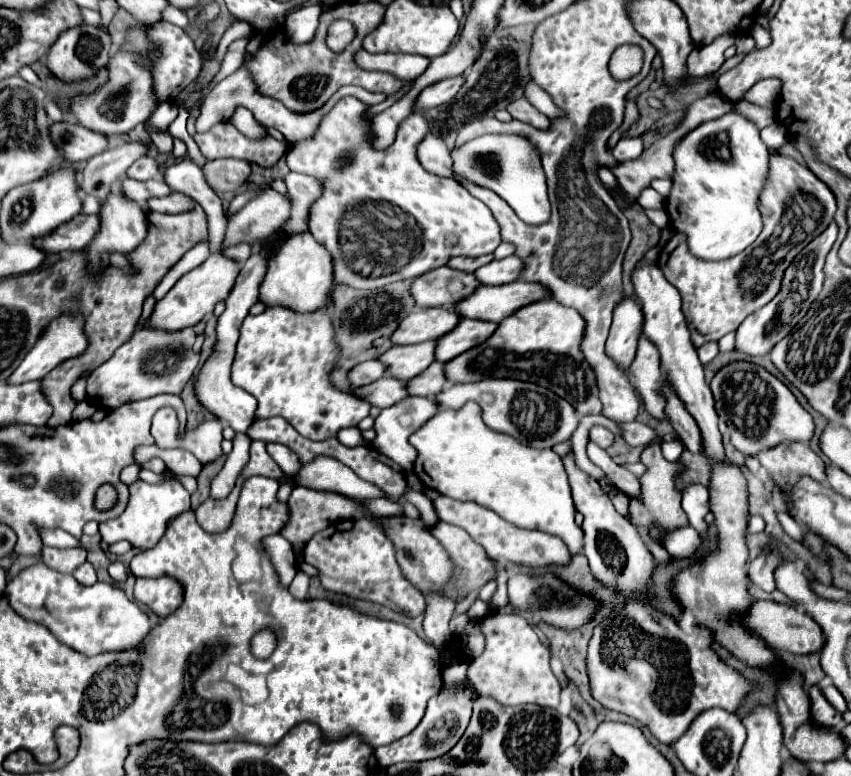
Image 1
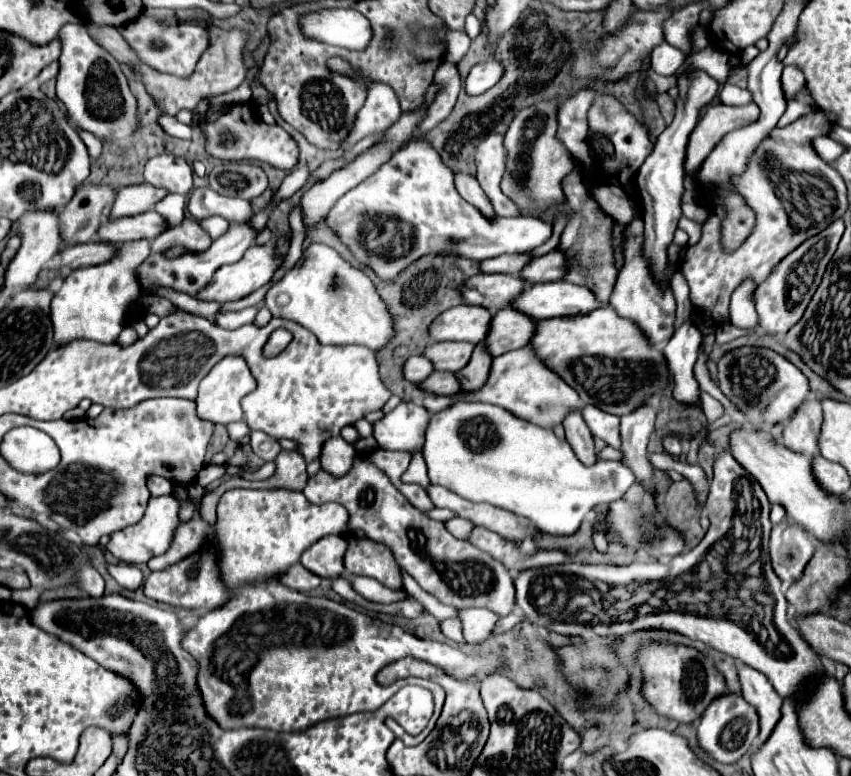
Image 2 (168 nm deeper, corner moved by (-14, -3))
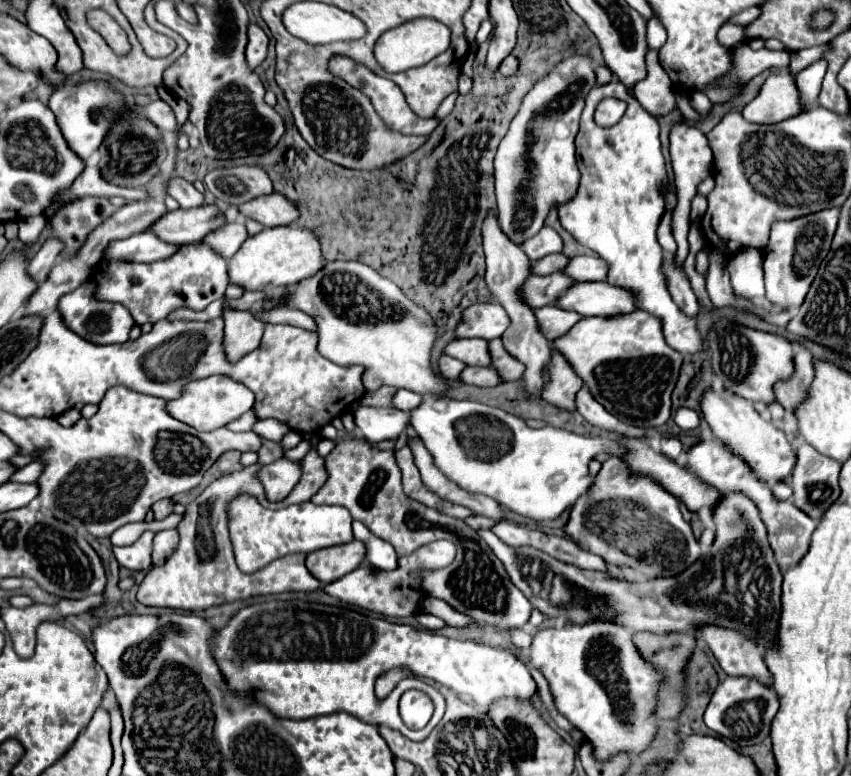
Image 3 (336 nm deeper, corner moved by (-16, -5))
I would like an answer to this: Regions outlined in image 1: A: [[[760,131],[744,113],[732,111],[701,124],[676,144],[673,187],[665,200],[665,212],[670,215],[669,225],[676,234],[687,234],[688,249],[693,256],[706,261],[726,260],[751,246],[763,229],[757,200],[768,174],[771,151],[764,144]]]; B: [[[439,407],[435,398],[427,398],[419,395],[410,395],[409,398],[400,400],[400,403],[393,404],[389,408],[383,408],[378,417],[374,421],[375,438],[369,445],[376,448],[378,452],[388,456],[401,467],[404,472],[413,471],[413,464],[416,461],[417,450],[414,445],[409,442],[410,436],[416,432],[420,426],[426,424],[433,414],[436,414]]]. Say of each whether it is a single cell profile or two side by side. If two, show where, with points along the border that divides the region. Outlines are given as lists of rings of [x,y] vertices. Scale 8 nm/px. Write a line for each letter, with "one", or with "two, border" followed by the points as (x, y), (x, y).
A: one
B: one

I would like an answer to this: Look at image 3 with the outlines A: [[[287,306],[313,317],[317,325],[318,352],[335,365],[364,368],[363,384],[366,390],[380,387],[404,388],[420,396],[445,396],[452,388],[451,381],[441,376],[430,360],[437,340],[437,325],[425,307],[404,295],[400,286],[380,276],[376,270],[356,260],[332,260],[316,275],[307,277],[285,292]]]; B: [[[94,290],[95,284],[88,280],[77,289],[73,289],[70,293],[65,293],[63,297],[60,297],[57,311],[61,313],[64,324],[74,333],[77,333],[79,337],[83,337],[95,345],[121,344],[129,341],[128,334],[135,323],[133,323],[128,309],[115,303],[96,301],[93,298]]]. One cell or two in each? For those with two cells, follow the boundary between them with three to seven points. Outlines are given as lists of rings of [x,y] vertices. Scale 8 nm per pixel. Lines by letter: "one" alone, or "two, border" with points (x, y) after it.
A: one
B: one

